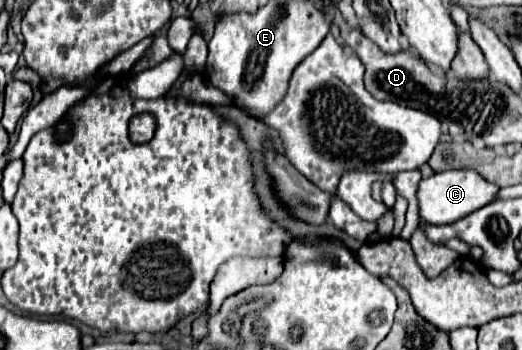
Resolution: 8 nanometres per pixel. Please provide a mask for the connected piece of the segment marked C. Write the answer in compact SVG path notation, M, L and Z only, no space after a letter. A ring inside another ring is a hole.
M462 169L462 171L442 171L442 173L434 173L432 177L426 177L420 181L418 185L418 215L420 219L424 219L430 225L446 225L446 223L454 223L466 215L470 215L472 211L484 207L486 203L494 201L498 187L484 181L476 171L472 169Z

